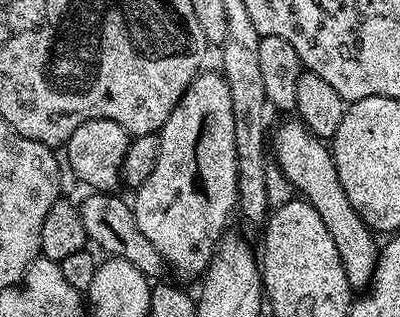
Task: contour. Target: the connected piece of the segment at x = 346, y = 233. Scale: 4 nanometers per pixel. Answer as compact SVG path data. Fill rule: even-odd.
M291 119L291 121L284 122L275 133L273 130L272 153L273 156L274 153L278 156L278 165L282 168L287 183L295 185L302 192L299 194L306 202L312 207L316 207L320 219L324 219L324 227L328 227L328 235L332 235L332 243L336 243L336 251L340 251L340 263L344 263L344 275L348 279L351 290L365 291L369 289L370 280L376 271L380 245L379 242L374 242L375 234L366 224L366 220L358 214L356 207L352 207L352 203L348 203L348 195L344 191L344 187L340 187L340 175L336 175L336 163L331 146L323 138L315 137L301 121Z

